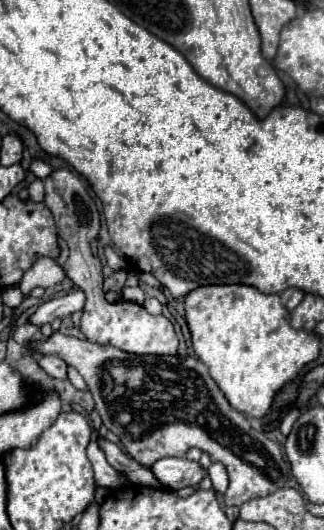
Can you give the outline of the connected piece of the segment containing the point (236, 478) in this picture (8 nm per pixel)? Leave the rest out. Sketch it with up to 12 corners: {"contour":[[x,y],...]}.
{"contour":[[62,335],[78,369],[144,467],[188,449],[228,469],[226,505],[284,487],[282,451],[200,359]]}

